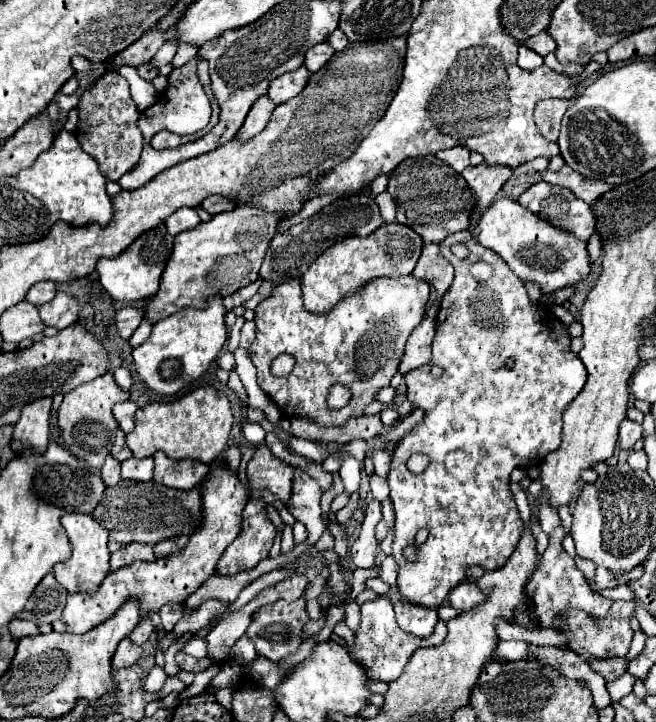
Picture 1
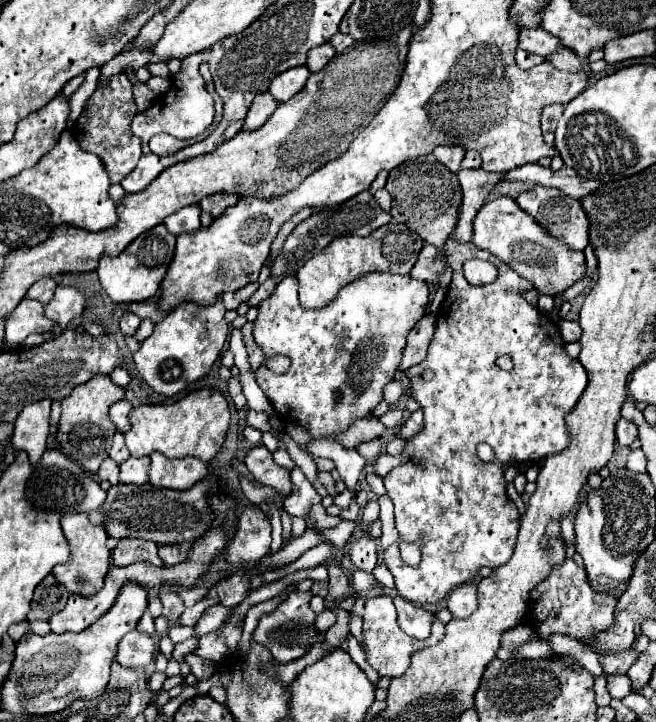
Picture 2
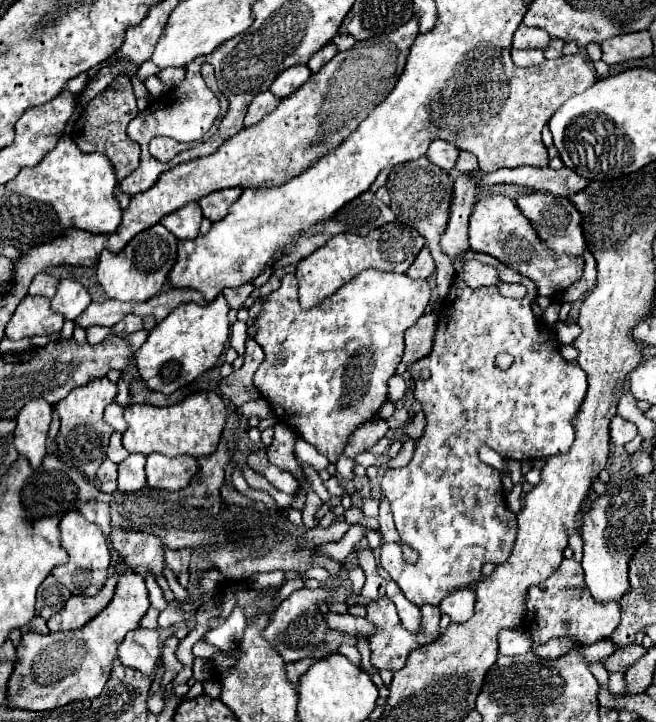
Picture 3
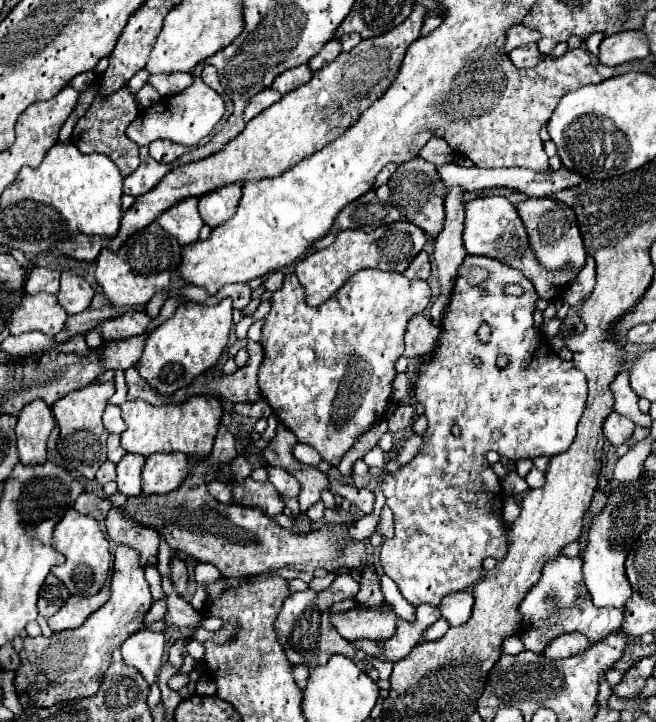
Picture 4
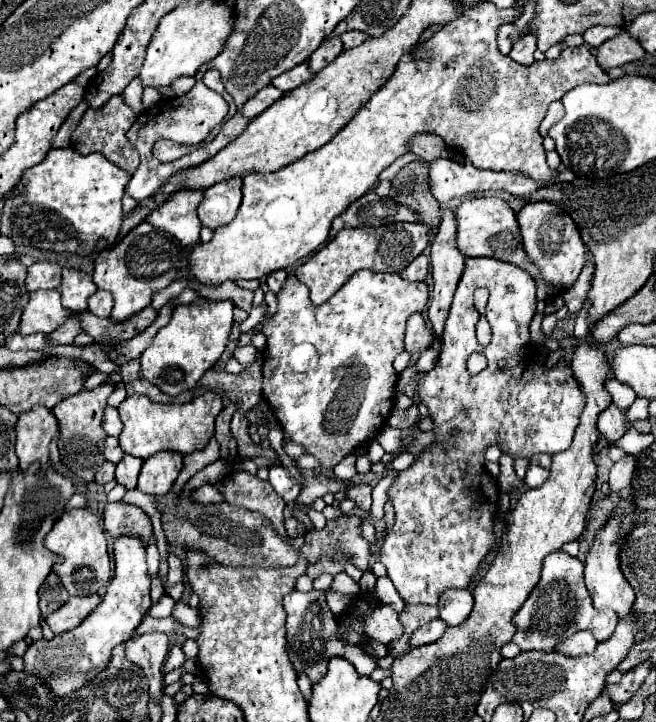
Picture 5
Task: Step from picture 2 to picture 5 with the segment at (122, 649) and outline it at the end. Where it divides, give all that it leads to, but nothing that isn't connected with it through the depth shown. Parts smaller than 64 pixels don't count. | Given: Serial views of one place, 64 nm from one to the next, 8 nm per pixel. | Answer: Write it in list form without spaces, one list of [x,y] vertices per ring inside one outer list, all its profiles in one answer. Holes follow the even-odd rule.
[[[162,632],[142,634],[126,642],[126,656],[138,664],[150,682],[150,698],[162,700],[162,664],[168,656],[168,636]]]

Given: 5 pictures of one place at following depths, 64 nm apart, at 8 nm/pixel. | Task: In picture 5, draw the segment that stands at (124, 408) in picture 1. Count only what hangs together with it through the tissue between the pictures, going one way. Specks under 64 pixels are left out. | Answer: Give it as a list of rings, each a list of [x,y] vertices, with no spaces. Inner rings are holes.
[[[106,406],[106,412],[104,412],[104,422],[102,422],[102,428],[108,436],[118,436],[122,432],[122,422],[118,418],[118,410],[112,408],[112,406]]]

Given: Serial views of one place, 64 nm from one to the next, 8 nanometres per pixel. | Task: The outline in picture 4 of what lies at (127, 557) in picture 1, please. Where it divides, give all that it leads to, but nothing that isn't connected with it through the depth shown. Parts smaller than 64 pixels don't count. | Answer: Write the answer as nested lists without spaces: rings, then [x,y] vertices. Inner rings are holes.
[[[110,508],[106,514],[106,532],[108,538],[116,544],[128,544],[140,552],[140,564],[156,564],[158,554],[158,532],[148,526],[134,522],[122,508]]]

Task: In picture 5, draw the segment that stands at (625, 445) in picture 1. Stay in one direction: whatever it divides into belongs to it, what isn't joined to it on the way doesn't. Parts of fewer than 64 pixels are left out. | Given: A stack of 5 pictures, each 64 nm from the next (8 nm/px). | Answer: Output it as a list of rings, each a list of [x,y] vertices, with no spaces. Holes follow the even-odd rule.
[[[614,402],[598,416],[598,430],[600,430],[600,434],[602,434],[608,442],[614,442],[614,440],[618,440],[620,436],[624,436],[624,432],[628,430],[628,426],[632,426],[632,424],[628,424],[628,422],[624,420],[622,410],[616,408]]]

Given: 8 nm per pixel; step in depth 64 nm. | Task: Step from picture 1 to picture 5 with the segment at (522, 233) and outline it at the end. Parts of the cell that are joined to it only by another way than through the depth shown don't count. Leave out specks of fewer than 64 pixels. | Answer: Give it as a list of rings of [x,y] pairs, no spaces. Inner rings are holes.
[[[466,198],[462,204],[456,206],[454,218],[456,218],[456,228],[458,228],[456,246],[464,256],[468,256],[468,258],[488,256],[488,258],[496,258],[496,260],[510,262],[510,264],[516,264],[516,266],[524,268],[538,282],[536,284],[538,300],[548,300],[550,296],[556,296],[560,292],[558,288],[548,288],[548,284],[544,284],[540,280],[540,274],[536,272],[536,266],[530,264],[530,260],[528,260],[528,256],[522,248],[518,222],[514,226],[514,212],[504,200],[498,200],[498,198]]]

